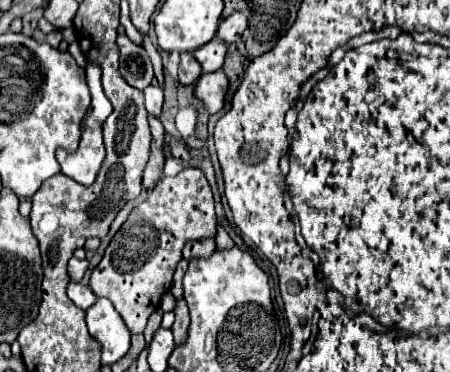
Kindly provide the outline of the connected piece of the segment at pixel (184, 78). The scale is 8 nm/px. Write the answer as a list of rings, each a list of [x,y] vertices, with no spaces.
[[[180,53],[180,69],[178,69],[178,81],[182,85],[192,85],[196,83],[196,79],[200,77],[202,69],[200,63],[196,61],[196,57],[192,53]]]

